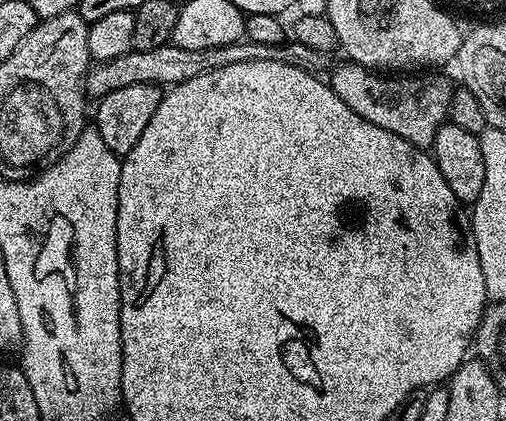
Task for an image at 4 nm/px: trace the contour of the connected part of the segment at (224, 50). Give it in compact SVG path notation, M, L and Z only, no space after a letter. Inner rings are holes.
M246 38L238 40L229 46L209 46L209 50L185 50L181 46L170 42L157 46L157 50L134 50L121 54L121 58L113 58L96 63L87 73L85 92L88 97L98 98L109 94L113 90L121 90L121 86L137 86L138 84L158 84L160 86L174 86L181 82L189 82L189 78L197 78L197 74L209 74L209 70L221 70L225 66L234 66L237 62L253 62L254 60L276 60L285 62L289 66L297 66L306 72L322 73L322 68L328 67L328 53L321 50L309 50L309 46L301 46L294 42L284 42L273 46L261 46L257 42Z

